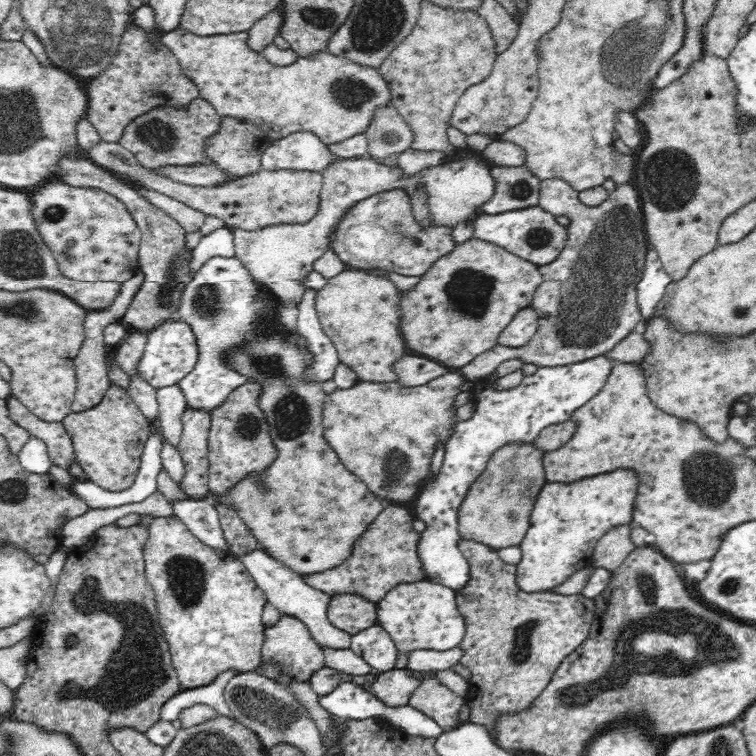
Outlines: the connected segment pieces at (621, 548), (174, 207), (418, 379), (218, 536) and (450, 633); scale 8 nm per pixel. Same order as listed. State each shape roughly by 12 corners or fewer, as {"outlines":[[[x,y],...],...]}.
{"outlines":[[[618,526],[598,540],[594,568],[614,572],[634,544],[634,526]],[[136,186],[186,234],[200,232],[206,214],[160,192]],[[416,356],[398,358],[396,384],[422,386],[452,372],[438,362]],[[210,500],[170,502],[188,530],[204,544],[232,554]],[[418,580],[390,590],[378,624],[396,668],[414,652],[456,648],[466,622],[456,590]]]}

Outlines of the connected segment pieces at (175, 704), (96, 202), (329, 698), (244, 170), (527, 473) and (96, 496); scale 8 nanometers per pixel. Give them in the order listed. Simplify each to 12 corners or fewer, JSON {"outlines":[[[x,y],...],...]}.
{"outlines":[[[226,670],[208,686],[180,690],[164,702],[160,718],[178,720],[194,704],[212,706],[238,722],[224,702],[224,686],[236,670]],[[54,178],[30,200],[66,278],[126,284],[142,232],[100,188]],[[354,682],[318,694],[318,704],[340,720],[382,716],[398,730],[436,738],[442,728],[422,712],[386,708]],[[222,116],[206,138],[208,162],[238,180],[262,170],[268,136]],[[534,444],[496,450],[470,486],[462,538],[520,546],[546,486]],[[160,412],[142,452],[134,484],[110,492],[76,484],[92,510],[144,502],[158,490],[164,438]]]}

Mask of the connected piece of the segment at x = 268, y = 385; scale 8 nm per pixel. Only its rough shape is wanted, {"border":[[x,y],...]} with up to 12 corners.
{"border":[[274,318],[228,350],[278,460],[224,498],[296,574],[386,502],[340,462],[316,356]]}

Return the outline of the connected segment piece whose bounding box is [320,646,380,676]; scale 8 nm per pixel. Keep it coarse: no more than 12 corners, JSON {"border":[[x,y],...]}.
{"border":[[320,646],[326,668],[354,676],[380,676],[352,648]]}

